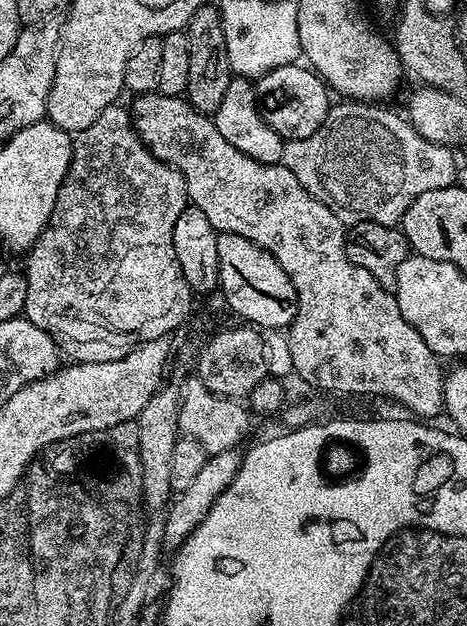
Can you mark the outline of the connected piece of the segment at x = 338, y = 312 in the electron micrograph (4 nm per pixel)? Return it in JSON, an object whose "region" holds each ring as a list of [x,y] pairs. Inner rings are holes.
{"region":[[[160,91],[144,92],[136,95],[132,100],[135,101],[129,104],[129,111],[143,144],[157,159],[176,168],[185,178],[187,199],[194,207],[201,210],[201,214],[205,214],[205,218],[209,218],[209,226],[213,226],[218,233],[241,234],[241,238],[249,238],[249,242],[261,246],[261,250],[273,254],[273,258],[277,258],[281,270],[285,270],[285,274],[289,274],[289,282],[293,282],[293,290],[297,294],[298,319],[301,324],[303,320],[303,340],[295,340],[287,348],[296,374],[305,383],[312,384],[315,387],[312,389],[323,394],[348,392],[351,396],[384,396],[385,399],[396,400],[401,407],[408,408],[411,411],[408,413],[415,418],[431,418],[427,416],[435,416],[438,412],[442,413],[444,411],[443,381],[445,372],[444,369],[439,369],[440,357],[436,356],[433,350],[429,350],[429,346],[425,346],[425,338],[421,338],[421,334],[417,334],[417,330],[413,326],[409,326],[409,322],[405,322],[405,318],[401,314],[401,306],[397,306],[395,301],[394,291],[380,286],[377,278],[373,278],[373,274],[369,274],[369,270],[361,270],[361,266],[349,262],[349,258],[345,254],[345,242],[347,241],[345,225],[337,218],[337,214],[333,214],[333,210],[329,210],[329,206],[325,206],[317,198],[313,198],[313,194],[309,194],[309,190],[305,190],[305,186],[301,186],[301,182],[297,182],[293,170],[289,170],[281,162],[278,164],[262,164],[253,158],[249,158],[249,154],[241,154],[241,150],[237,150],[237,146],[225,142],[225,137],[221,134],[221,130],[217,130],[214,119],[206,112],[198,112],[183,96],[164,96]]]}

